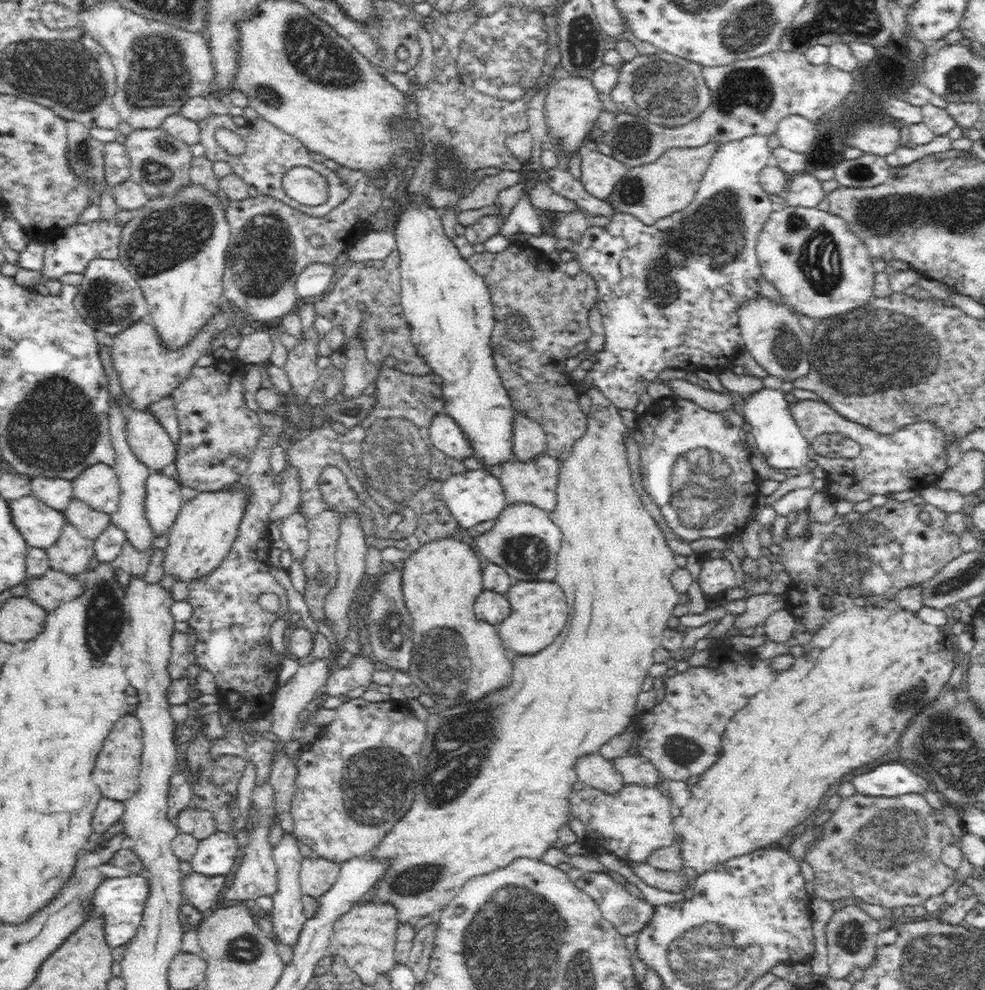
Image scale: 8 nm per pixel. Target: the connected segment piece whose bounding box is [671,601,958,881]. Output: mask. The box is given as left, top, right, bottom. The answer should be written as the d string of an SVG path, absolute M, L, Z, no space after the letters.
M891 601L883 607L869 605L868 607L850 609L848 606L847 612L835 616L813 635L811 641L803 646L803 655L796 658L796 664L790 670L780 672L776 676L774 684L770 684L762 692L757 692L750 702L745 707L743 706L742 710L735 712L734 716L726 723L721 735L718 760L715 760L700 774L700 780L690 788L690 798L681 808L680 815L671 819L671 826L675 834L680 834L680 842L676 842L676 845L680 848L682 868L680 870L676 868L674 870L676 874L680 876L686 874L686 878L694 881L704 872L708 872L712 868L716 868L718 864L728 862L730 859L750 854L752 850L783 844L787 840L786 834L792 828L800 826L804 820L808 820L816 812L816 808L820 806L824 794L830 790L832 784L842 780L854 768L862 768L862 766L882 758L888 752L888 748L892 748L896 744L906 722L920 710L920 706L924 706L930 698L934 698L938 694L940 688L947 685L947 681L956 667L955 656L958 652L954 637L951 634L946 636L942 634L940 626L920 622L919 618L915 617L915 612L902 610L895 604L891 604Z

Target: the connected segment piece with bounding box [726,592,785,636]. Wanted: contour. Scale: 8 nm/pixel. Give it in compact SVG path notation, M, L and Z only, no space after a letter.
M756 594L747 598L746 610L737 615L733 624L733 629L726 636L732 636L733 631L744 632L748 628L764 626L766 620L772 616L773 612L785 608L785 594Z

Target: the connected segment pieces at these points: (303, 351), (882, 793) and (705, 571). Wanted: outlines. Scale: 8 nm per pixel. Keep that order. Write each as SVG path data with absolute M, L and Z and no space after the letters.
M314 303L300 304L297 311L303 329L295 338L297 347L288 350L287 361L283 368L288 373L290 383L294 385L294 391L298 392L298 395L308 397L322 371L316 365L316 359L319 357L317 346L320 342L320 334L316 330L316 318L319 314Z
M884 764L884 766L878 766L870 772L854 775L851 780L856 792L864 796L875 797L897 797L908 794L922 794L926 790L929 790L932 786L926 786L926 782L914 774L912 770L908 770L906 766L902 764Z
M720 557L703 558L699 586L704 596L721 599L726 590L736 586L735 571L730 562Z

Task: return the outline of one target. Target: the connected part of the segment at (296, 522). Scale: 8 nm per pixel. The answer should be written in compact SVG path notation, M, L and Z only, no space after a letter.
M296 512L288 516L286 520L281 520L279 523L281 537L290 548L292 561L296 560L300 566L305 566L305 561L308 557L308 541L309 531L306 527L306 519L300 512Z

